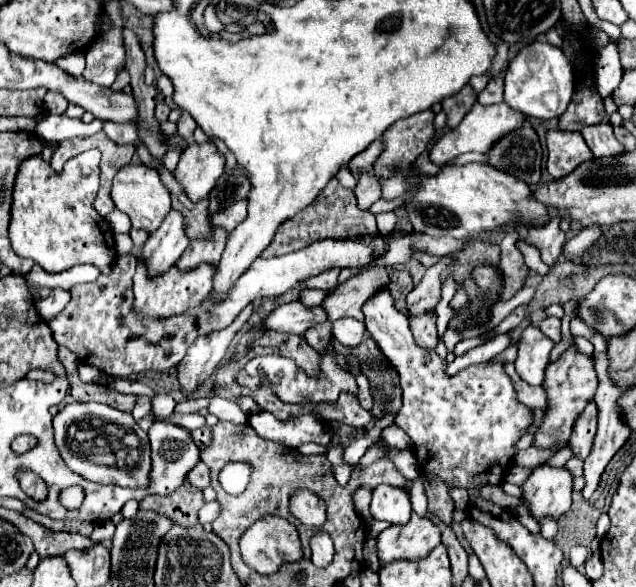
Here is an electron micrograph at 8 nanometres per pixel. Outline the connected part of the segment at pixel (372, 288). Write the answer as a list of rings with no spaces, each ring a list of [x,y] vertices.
[[[406,264],[398,266],[370,266],[360,270],[358,274],[352,274],[350,280],[338,284],[328,298],[322,302],[324,310],[328,312],[328,320],[334,322],[338,318],[352,316],[356,320],[364,320],[362,306],[372,298],[372,294],[378,294],[380,290],[390,286],[390,278],[394,272],[408,270]]]

